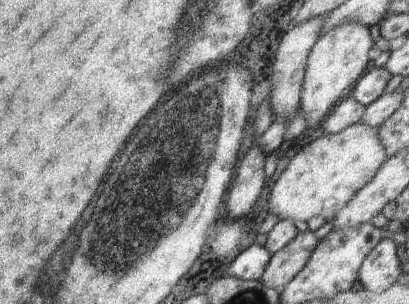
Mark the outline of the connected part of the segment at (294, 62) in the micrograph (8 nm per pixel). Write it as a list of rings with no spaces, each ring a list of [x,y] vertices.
[[[325,17],[311,18],[294,29],[289,29],[287,34],[283,36],[275,55],[277,60],[274,64],[275,76],[273,76],[273,92],[271,92],[270,99],[270,104],[273,105],[274,119],[285,118],[289,124],[298,112],[309,56],[317,41],[320,40],[319,32],[321,32],[323,24],[325,24]]]

